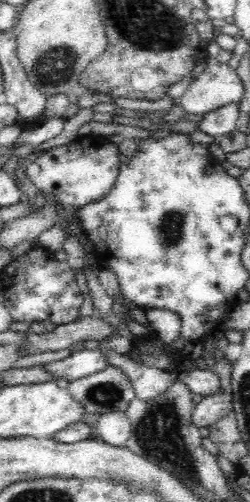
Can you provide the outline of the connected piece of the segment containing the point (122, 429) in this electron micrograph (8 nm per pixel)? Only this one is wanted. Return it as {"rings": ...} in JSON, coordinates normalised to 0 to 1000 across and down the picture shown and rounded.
{"rings":[[[500,821],[408,825],[384,845],[388,873],[452,890],[488,890],[524,869],[524,841]]]}

